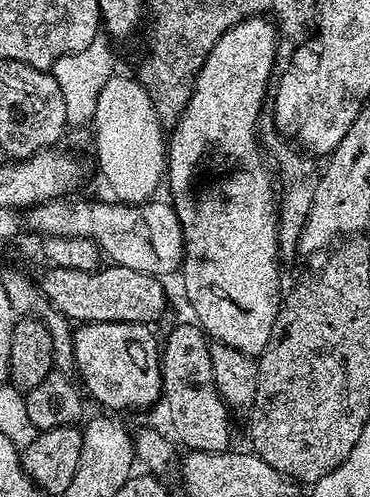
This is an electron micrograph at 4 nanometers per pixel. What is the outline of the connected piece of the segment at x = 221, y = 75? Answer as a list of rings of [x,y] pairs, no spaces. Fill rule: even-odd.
[[[269,17],[246,18],[228,28],[202,61],[190,105],[177,119],[178,127],[168,138],[168,198],[183,226],[185,250],[180,277],[186,298],[194,309],[193,317],[214,342],[223,342],[251,356],[261,356],[264,352],[276,324],[283,293],[278,283],[280,194],[276,189],[275,171],[260,141],[262,101],[266,98],[266,89],[272,86],[270,73],[274,70],[278,49],[278,32]]]

